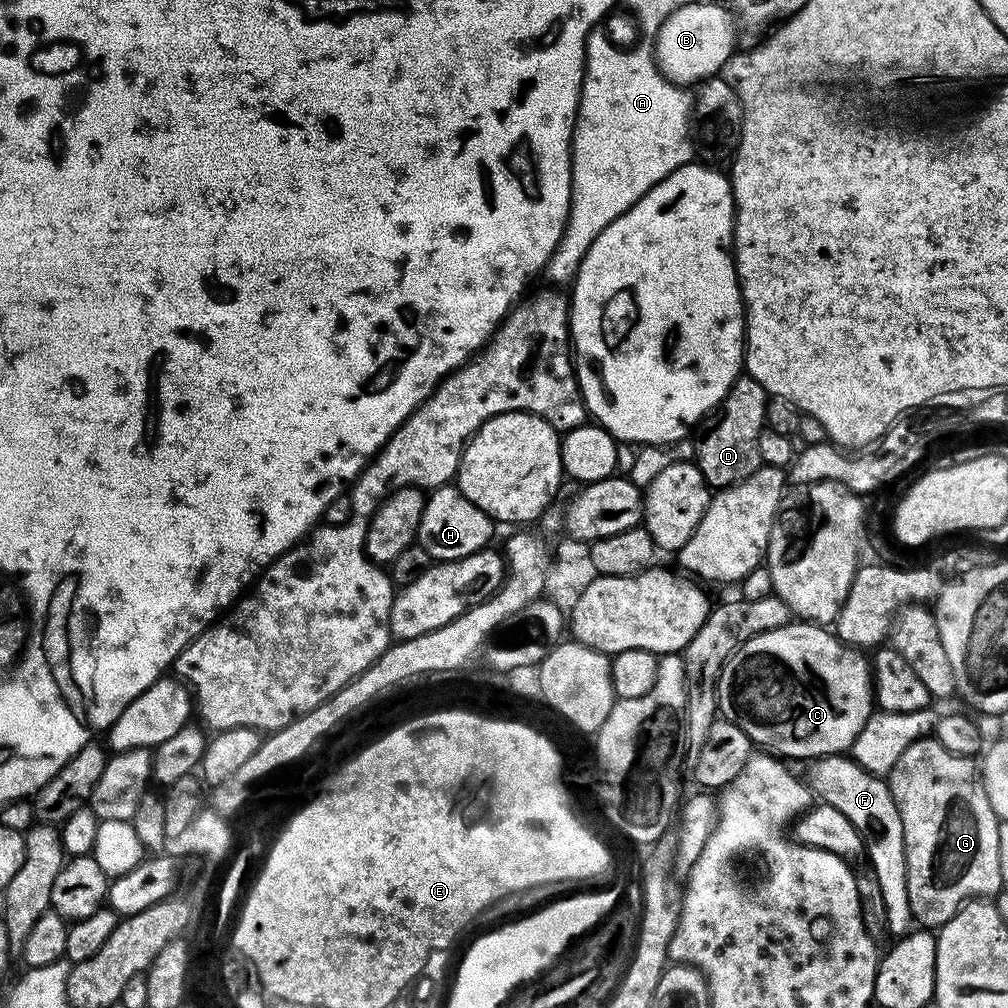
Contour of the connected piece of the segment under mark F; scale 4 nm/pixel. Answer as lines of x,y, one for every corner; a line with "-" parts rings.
846,754
817,757
811,761
812,780
810,786
819,799
828,805
832,805
836,810
840,810
847,820
853,824
855,830
859,833
865,857
871,865
871,871
879,884
879,892
882,894
882,900
886,908
887,931
894,936
905,935
912,926
912,911
909,906
909,891
906,890
906,860
905,860
905,842
902,834
902,820
898,813
897,804
893,801
891,785
879,775
876,775

